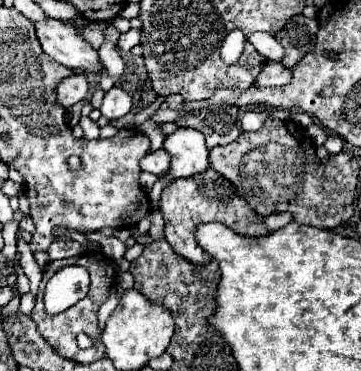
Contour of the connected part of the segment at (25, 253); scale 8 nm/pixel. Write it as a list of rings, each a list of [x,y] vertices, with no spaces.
[[[18,234],[18,250],[20,250],[20,254],[22,254],[22,258],[20,258],[22,269],[27,278],[32,280],[32,282],[30,282],[30,290],[36,294],[36,288],[38,288],[36,282],[40,282],[40,276],[42,276],[43,271],[36,263],[34,256],[32,256],[32,250],[30,250],[28,242],[24,242],[24,238],[22,238],[20,234]]]

